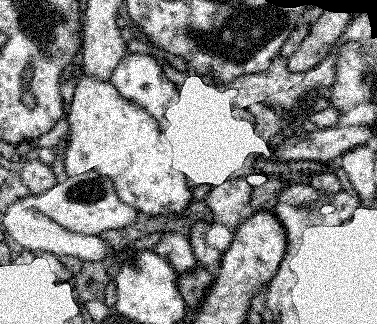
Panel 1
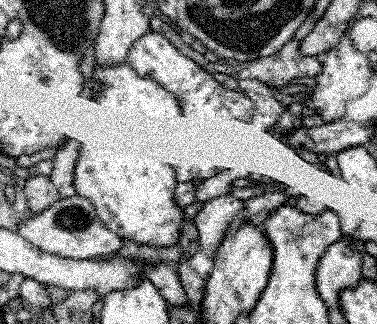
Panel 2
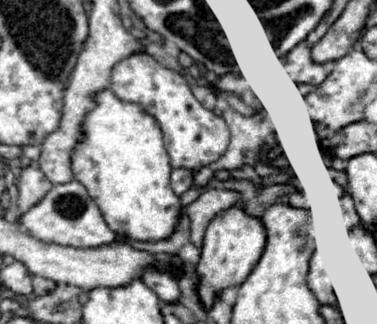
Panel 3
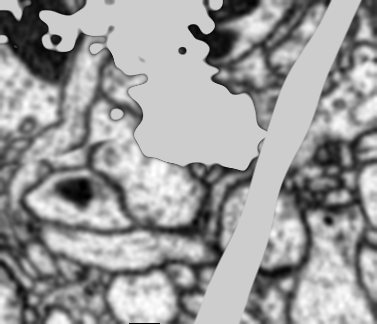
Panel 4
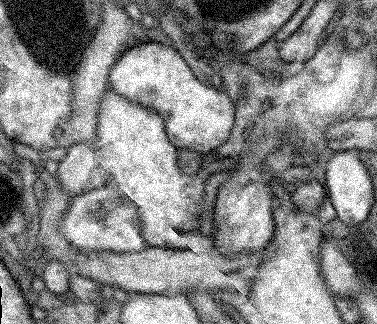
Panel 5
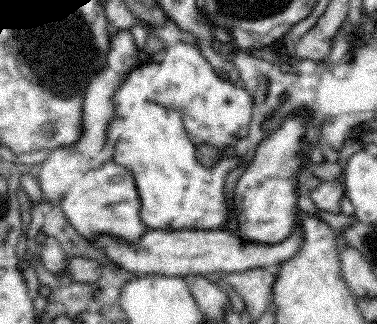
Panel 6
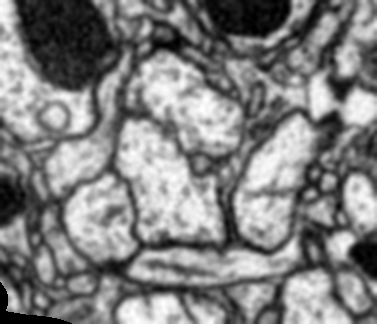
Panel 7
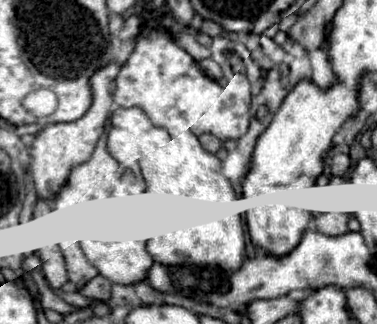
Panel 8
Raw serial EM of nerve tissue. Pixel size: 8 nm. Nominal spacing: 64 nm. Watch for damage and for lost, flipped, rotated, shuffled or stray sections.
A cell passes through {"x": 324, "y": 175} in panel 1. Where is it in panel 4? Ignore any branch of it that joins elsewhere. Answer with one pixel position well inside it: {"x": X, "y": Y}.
{"x": 340, "y": 198}

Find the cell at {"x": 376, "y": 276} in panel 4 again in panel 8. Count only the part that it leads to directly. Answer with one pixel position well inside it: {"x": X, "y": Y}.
{"x": 362, "y": 306}

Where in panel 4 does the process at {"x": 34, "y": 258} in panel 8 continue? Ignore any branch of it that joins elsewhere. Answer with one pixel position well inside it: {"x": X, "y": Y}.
{"x": 40, "y": 257}

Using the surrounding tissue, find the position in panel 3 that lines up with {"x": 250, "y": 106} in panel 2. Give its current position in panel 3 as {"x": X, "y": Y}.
{"x": 225, "y": 134}

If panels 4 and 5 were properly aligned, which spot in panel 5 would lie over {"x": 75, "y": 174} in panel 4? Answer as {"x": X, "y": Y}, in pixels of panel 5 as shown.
{"x": 94, "y": 195}

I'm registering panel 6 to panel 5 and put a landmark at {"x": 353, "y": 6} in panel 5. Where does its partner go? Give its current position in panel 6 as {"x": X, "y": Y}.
{"x": 371, "y": 3}

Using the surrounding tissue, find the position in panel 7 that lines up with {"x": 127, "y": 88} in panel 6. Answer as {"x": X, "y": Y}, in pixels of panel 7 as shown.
{"x": 134, "y": 76}

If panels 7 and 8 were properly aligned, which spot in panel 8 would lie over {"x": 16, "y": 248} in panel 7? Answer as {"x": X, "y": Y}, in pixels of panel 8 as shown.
{"x": 8, "y": 265}

